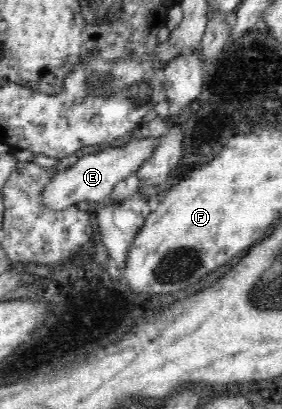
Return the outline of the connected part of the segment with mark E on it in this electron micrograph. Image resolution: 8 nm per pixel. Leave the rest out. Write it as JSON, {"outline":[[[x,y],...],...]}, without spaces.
{"outline":[[[142,138],[132,140],[122,148],[106,148],[89,151],[78,162],[64,172],[57,172],[57,176],[48,183],[42,192],[42,206],[52,210],[64,210],[72,205],[80,205],[84,200],[89,200],[94,206],[101,204],[116,184],[128,179],[135,174],[152,152],[159,148],[159,138]]]}

